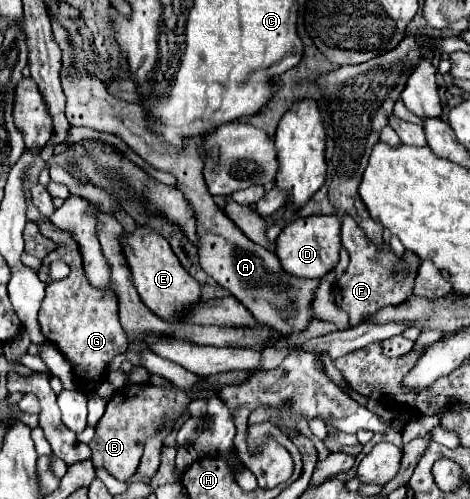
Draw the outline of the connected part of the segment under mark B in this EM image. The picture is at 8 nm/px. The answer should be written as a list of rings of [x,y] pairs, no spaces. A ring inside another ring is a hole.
[[[129,384],[113,392],[113,396],[107,402],[103,418],[95,426],[95,436],[89,442],[93,450],[93,466],[105,468],[113,478],[127,480],[135,474],[139,460],[143,456],[143,446],[147,436],[151,436],[161,418],[169,414],[169,418],[177,418],[191,402],[193,390],[181,390],[181,388],[155,388],[153,384]]]

